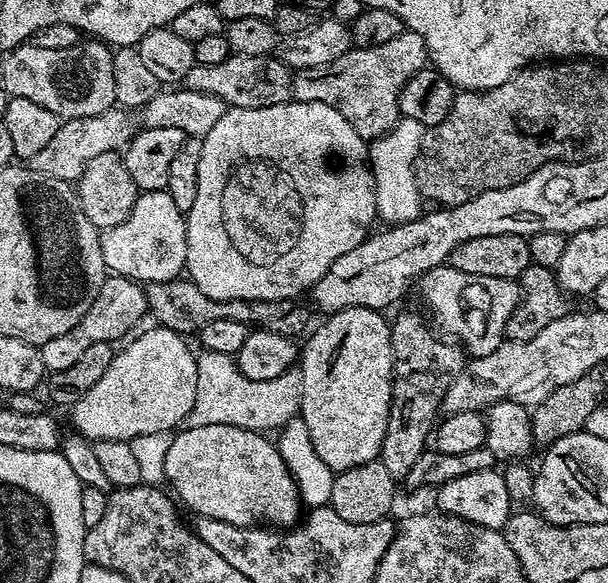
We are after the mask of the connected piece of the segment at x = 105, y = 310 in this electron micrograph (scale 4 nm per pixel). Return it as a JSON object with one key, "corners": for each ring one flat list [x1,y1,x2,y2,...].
{"corners":[[108,275,97,298,93,298,93,306,89,306,85,318,81,318,81,322,77,322,69,334,61,334,58,338,38,345,44,373,50,374,73,366,73,362,77,362,77,358,81,358,81,354,93,346,93,342,116,342,147,313,147,293,140,281,131,280,128,276]]}

